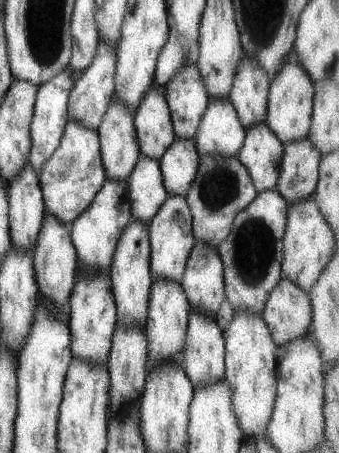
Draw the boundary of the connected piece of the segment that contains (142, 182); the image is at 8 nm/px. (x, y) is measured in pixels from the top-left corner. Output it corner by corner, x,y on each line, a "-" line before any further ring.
139,154
137,163
129,175
129,203
131,203
131,220
149,225
161,203
167,199
163,189
161,169
157,159
149,159

